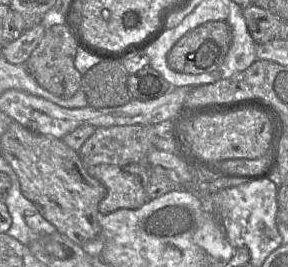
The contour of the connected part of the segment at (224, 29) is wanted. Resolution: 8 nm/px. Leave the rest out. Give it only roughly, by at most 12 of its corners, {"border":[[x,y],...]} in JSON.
{"border":[[227,20],[186,32],[168,51],[170,69],[206,74],[224,61]]}

